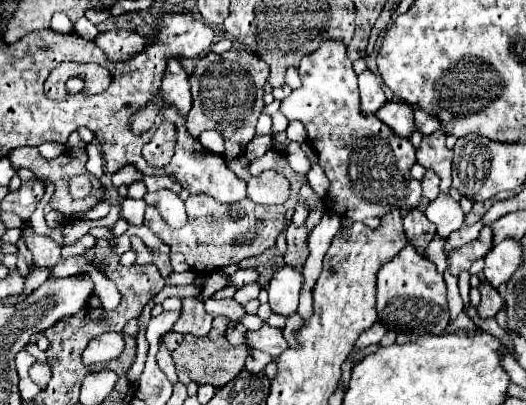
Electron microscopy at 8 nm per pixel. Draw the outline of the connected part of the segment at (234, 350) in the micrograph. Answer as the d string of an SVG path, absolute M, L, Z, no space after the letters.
M216 317L212 321L212 329L210 329L210 333L206 337L198 339L194 335L184 335L182 345L172 351L178 379L184 385L188 385L190 381L196 381L200 385L210 383L214 387L222 387L228 381L232 381L244 369L244 361L246 361L246 357L248 357L250 351L246 349L246 345L230 345L226 341L226 337L224 337L226 325L228 325L226 317Z

